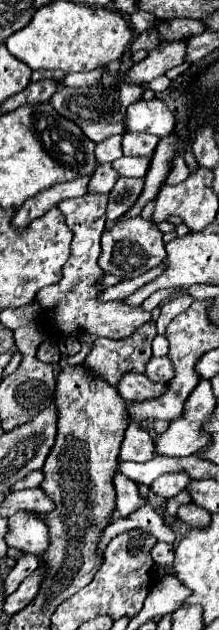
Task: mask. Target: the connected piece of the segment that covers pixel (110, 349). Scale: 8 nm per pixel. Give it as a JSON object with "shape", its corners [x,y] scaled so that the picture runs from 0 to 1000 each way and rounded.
{"shape":[[[685,510],[584,538],[447,538],[374,579],[402,586],[402,592],[466,598],[466,605],[484,605],[511,614],[539,614],[539,602],[557,602],[557,595],[594,589],[667,589],[667,576],[694,567],[685,544],[703,535],[712,516],[703,510]]]}

